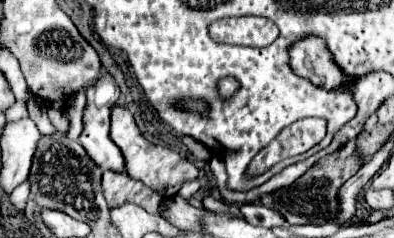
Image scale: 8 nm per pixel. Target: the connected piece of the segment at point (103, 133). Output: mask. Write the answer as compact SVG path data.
M104 73L94 85L90 85L86 89L86 97L88 97L88 107L84 113L84 131L80 135L80 145L86 149L86 153L90 155L90 159L100 167L100 169L114 169L114 171L124 171L124 157L122 151L118 149L118 145L114 145L114 141L110 141L110 107L118 101L120 89L114 81L114 77L110 73Z

